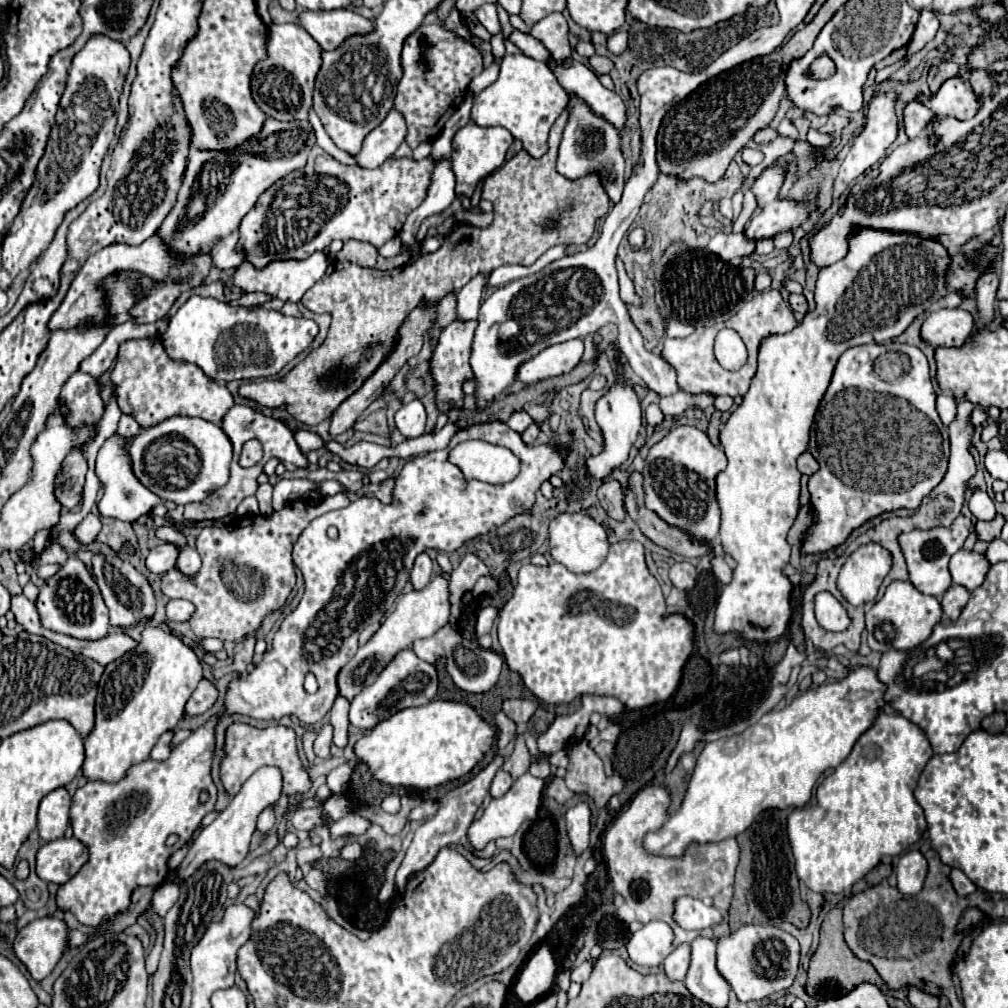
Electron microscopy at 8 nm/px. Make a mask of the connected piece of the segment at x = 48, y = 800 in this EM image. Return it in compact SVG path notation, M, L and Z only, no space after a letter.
M57 788L41 800L37 830L45 842L63 838L69 824L69 808L71 796L65 788Z

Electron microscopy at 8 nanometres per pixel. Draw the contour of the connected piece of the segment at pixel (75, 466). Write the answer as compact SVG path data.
M77 446L65 456L61 472L57 474L55 480L55 498L65 510L73 510L77 504L81 504L85 474L87 474L85 446Z

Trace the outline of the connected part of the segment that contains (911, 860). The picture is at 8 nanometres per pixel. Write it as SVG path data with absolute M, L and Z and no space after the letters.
M907 852L897 864L897 888L903 894L921 892L927 876L927 860L921 852Z

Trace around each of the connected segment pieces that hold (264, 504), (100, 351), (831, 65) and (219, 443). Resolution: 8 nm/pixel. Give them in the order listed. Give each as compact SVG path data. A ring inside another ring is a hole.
M267 482L267 484L261 484L259 490L257 490L257 500L259 500L259 510L261 514L271 514L273 508L271 508L271 494L273 494L273 486Z
M161 318L153 324L143 324L143 326L135 326L133 322L125 322L115 326L103 340L103 344L81 362L81 372L87 372L91 376L101 376L103 372L107 372L113 366L113 360L117 356L117 348L121 342L129 340L129 338L159 338L163 332L167 330L167 320Z
M821 54L819 58L813 60L813 64L809 66L807 72L809 72L809 76L815 78L815 80L825 80L825 78L833 76L833 74L837 72L837 68L835 68L835 62L833 62L827 54Z
M175 416L141 430L129 446L135 476L155 494L175 504L201 502L227 484L231 464L231 442L225 432L203 418Z

